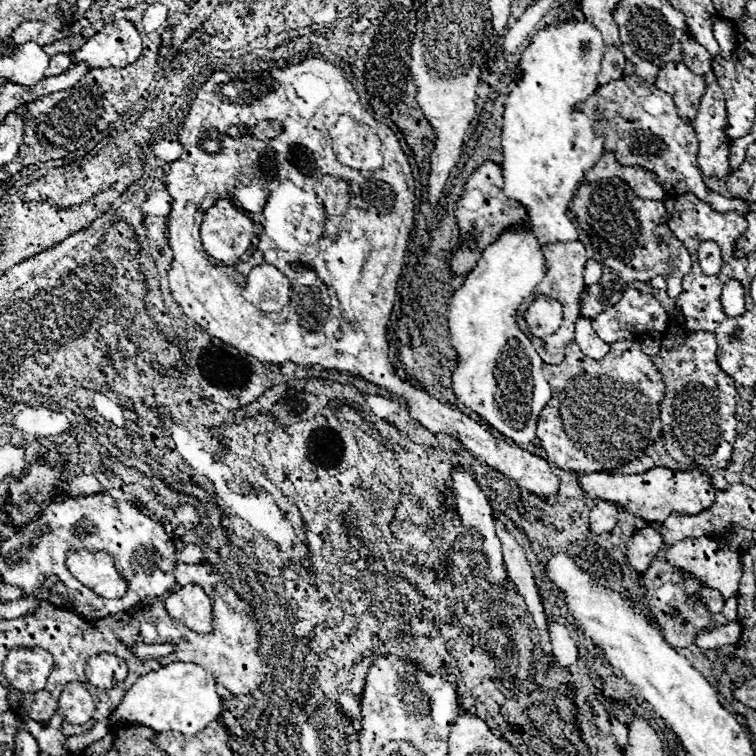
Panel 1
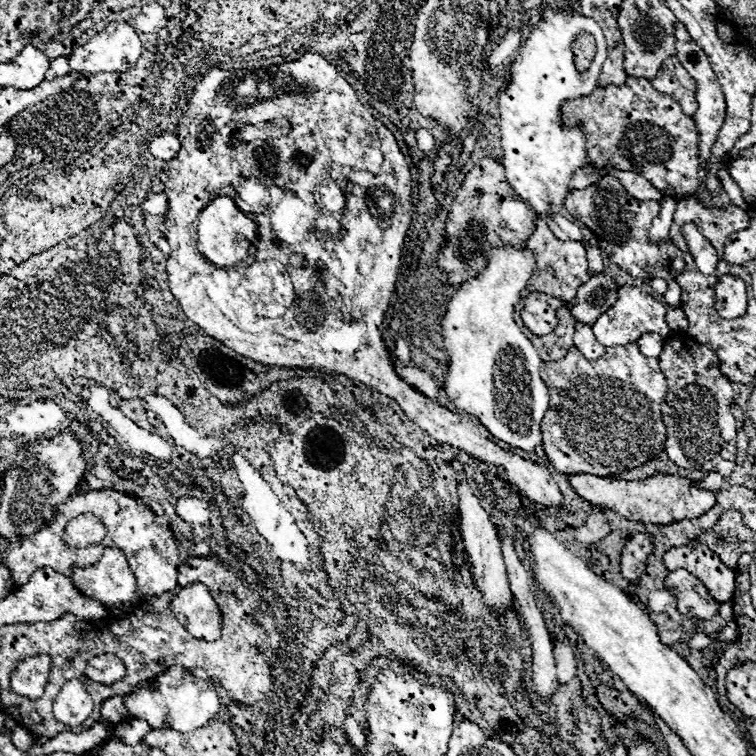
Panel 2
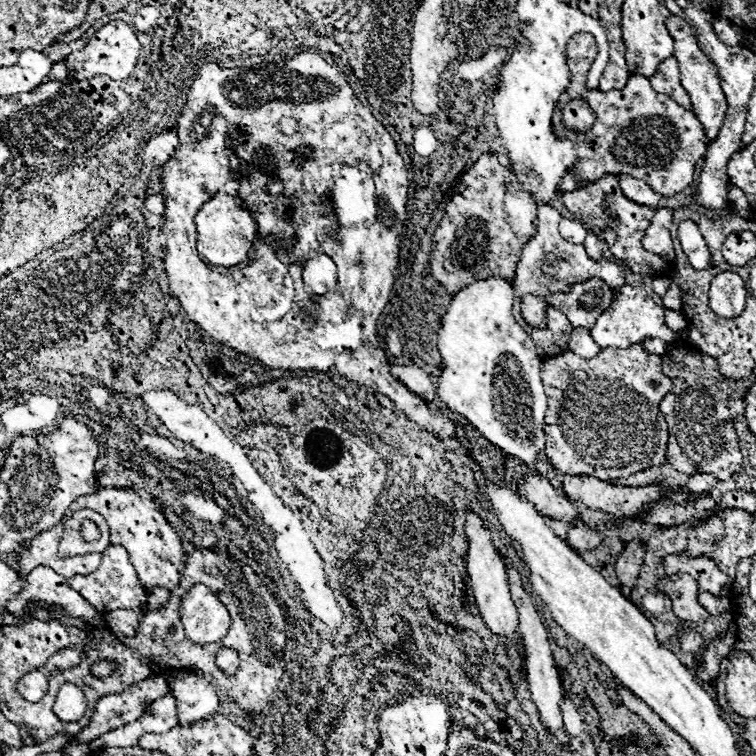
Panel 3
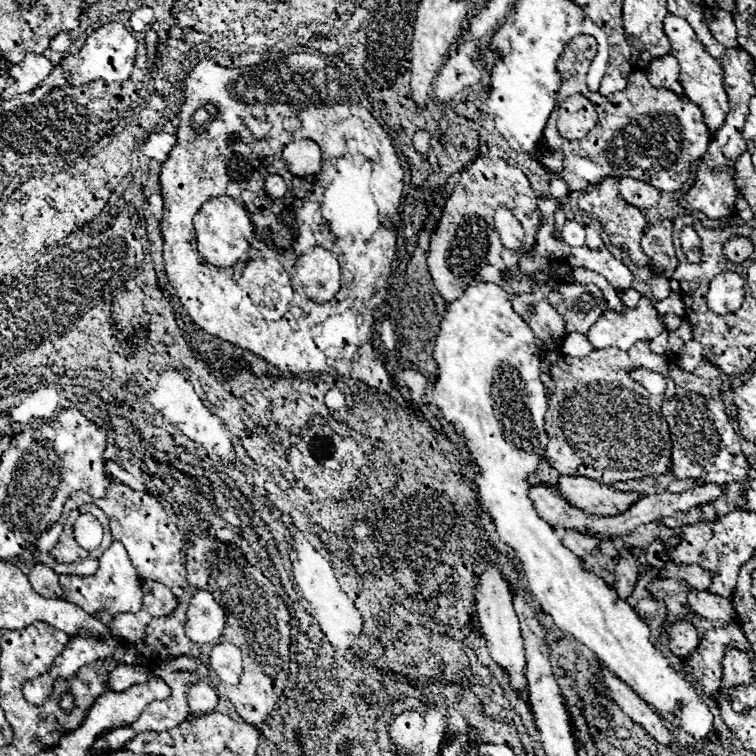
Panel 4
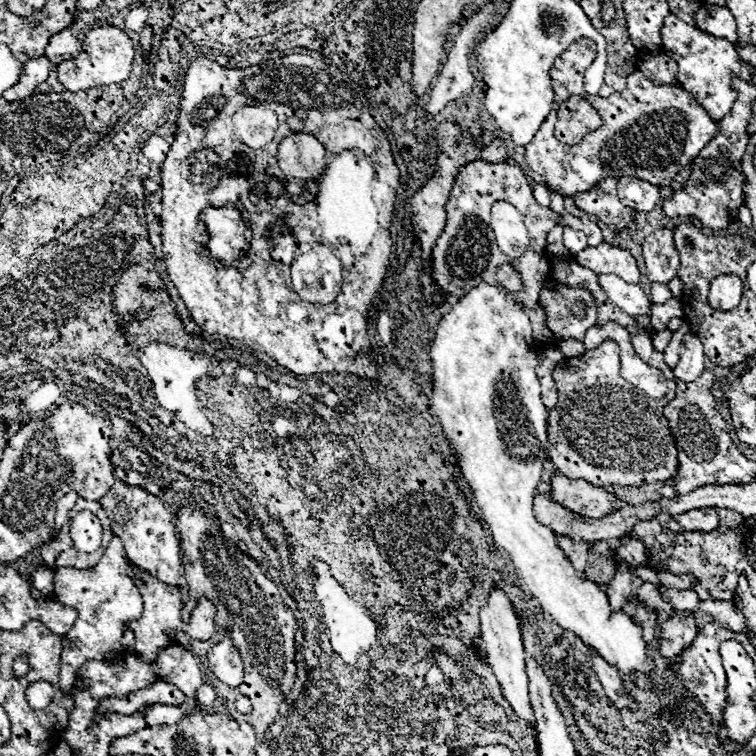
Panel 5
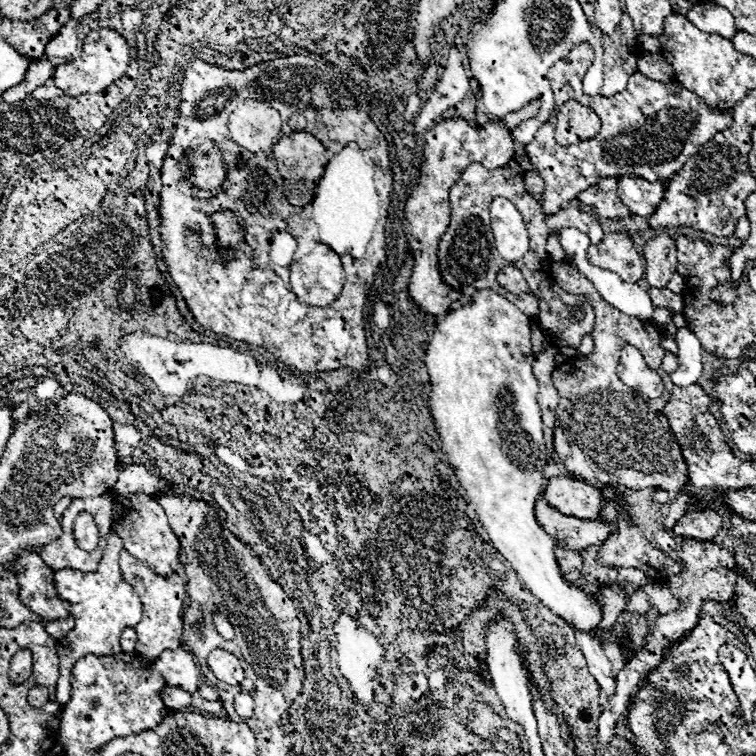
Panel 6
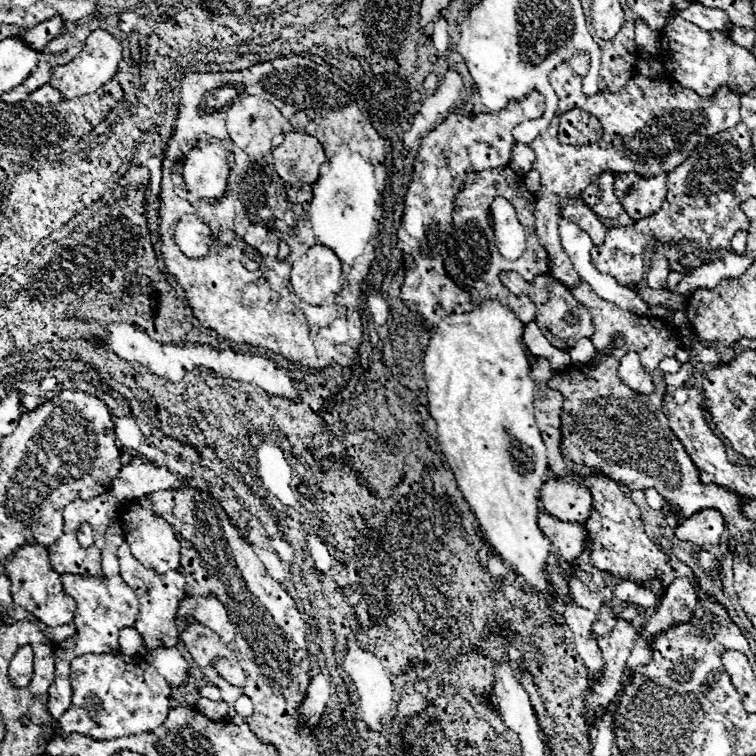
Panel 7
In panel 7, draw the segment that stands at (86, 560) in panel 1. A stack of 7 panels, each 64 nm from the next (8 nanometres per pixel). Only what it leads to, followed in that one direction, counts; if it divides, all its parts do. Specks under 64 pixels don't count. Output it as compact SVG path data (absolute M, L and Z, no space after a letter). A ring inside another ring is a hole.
M110 522L104 540L106 540L106 546L102 550L104 580L98 580L97 577L84 578L72 574L60 576L64 592L78 602L78 610L74 614L76 634L64 642L58 642L54 648L54 658L56 658L54 682L50 684L50 692L48 692L48 700L46 700L48 716L50 716L50 724L54 728L54 734L58 734L58 730L60 730L62 712L66 712L70 708L70 702L72 702L72 684L70 684L72 660L82 656L82 654L90 654L90 652L92 654L118 654L120 652L120 646L118 646L120 630L126 626L134 626L136 616L138 616L138 598L136 598L134 590L122 580L120 568L118 568L118 558L116 558L116 550L124 542L120 524Z

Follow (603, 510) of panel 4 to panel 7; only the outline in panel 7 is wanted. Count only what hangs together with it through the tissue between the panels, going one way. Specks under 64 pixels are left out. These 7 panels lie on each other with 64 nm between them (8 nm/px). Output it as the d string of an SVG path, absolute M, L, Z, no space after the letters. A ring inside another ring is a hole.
M548 480L540 490L540 508L554 518L562 518L562 522L586 522L592 510L592 494L574 484L574 482L560 482Z

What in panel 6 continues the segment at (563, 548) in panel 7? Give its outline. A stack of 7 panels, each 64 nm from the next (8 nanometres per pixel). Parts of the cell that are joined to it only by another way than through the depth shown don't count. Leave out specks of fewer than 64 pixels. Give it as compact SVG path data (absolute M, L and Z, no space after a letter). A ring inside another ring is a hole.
M544 500L536 502L536 518L538 524L554 538L554 542L568 550L584 550L592 544L598 544L606 540L608 534L614 530L614 526L596 520L568 518L550 508Z

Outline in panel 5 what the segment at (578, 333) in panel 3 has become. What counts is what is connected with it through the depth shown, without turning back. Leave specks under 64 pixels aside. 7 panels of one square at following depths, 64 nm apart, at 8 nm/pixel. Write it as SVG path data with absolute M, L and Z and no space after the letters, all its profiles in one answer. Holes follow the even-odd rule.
M566 340L566 342L562 342L562 344L560 344L560 350L562 350L564 358L566 358L566 356L582 356L582 352L586 352L584 346L582 346L582 342L576 342L576 340Z

